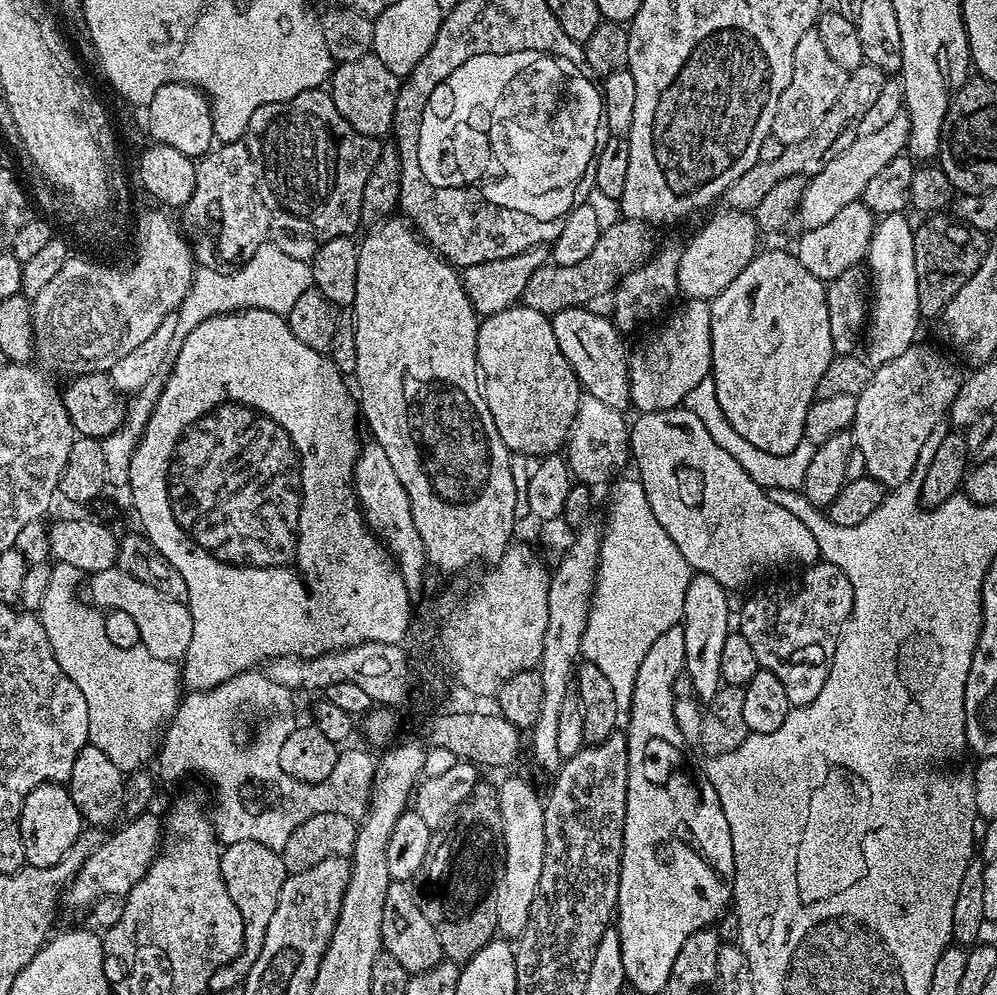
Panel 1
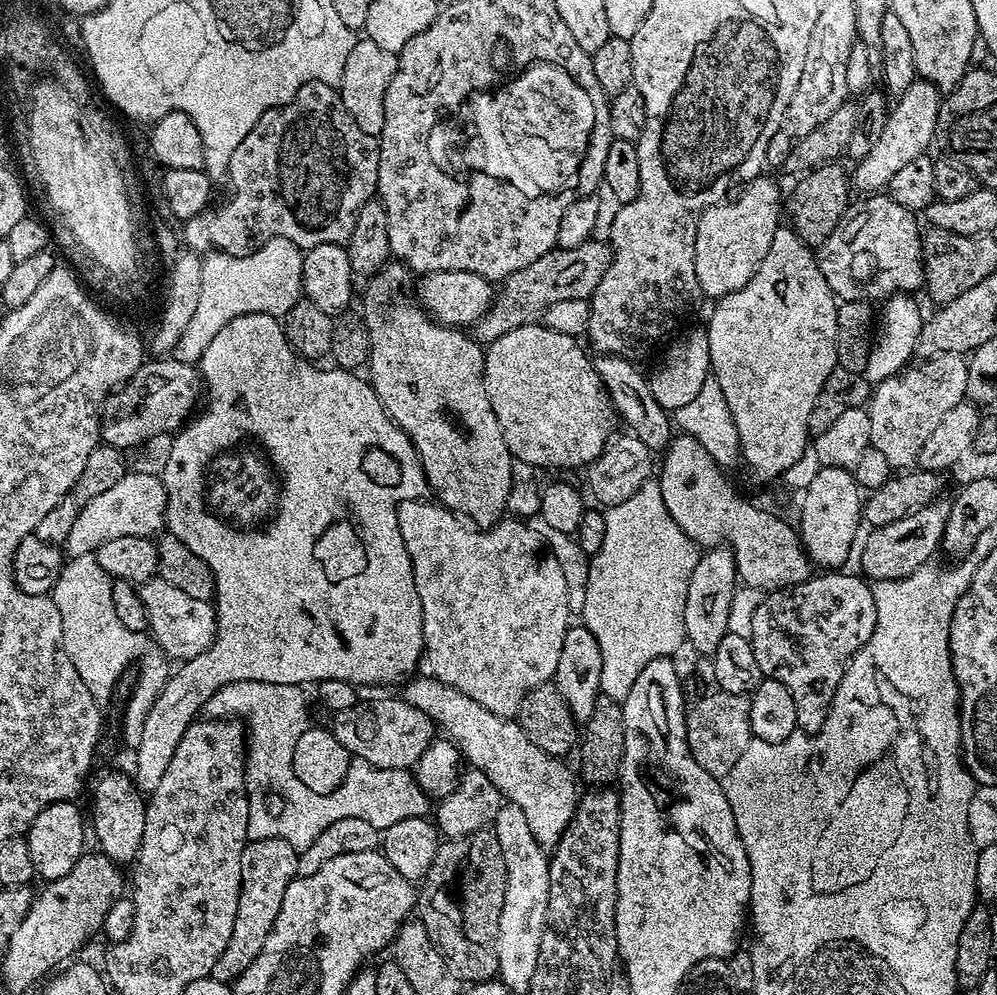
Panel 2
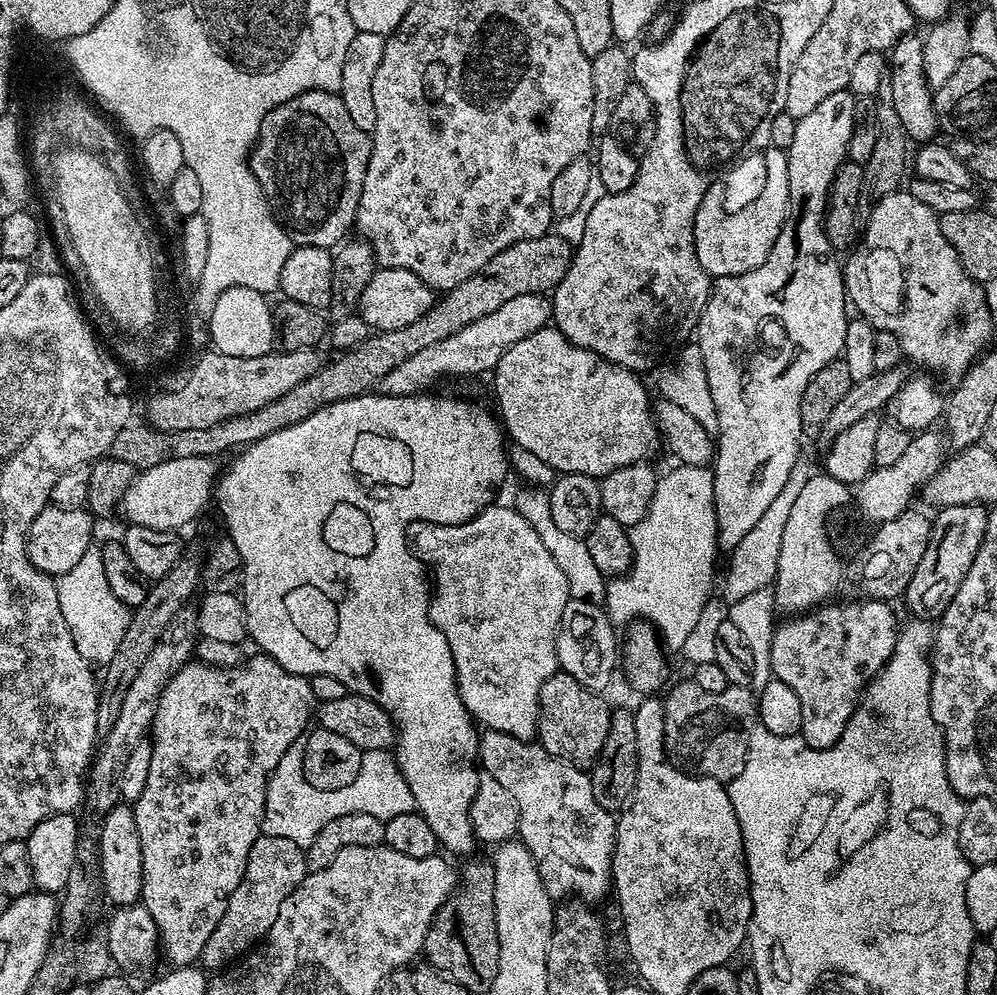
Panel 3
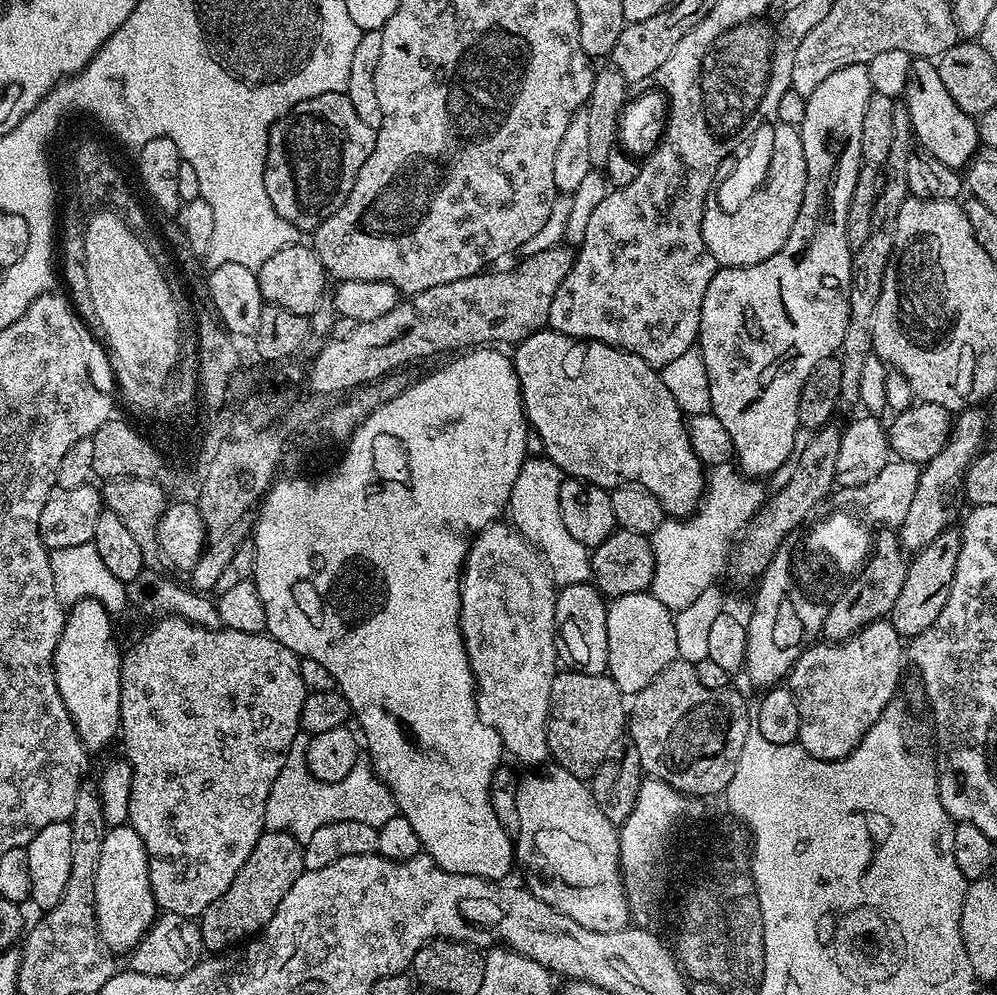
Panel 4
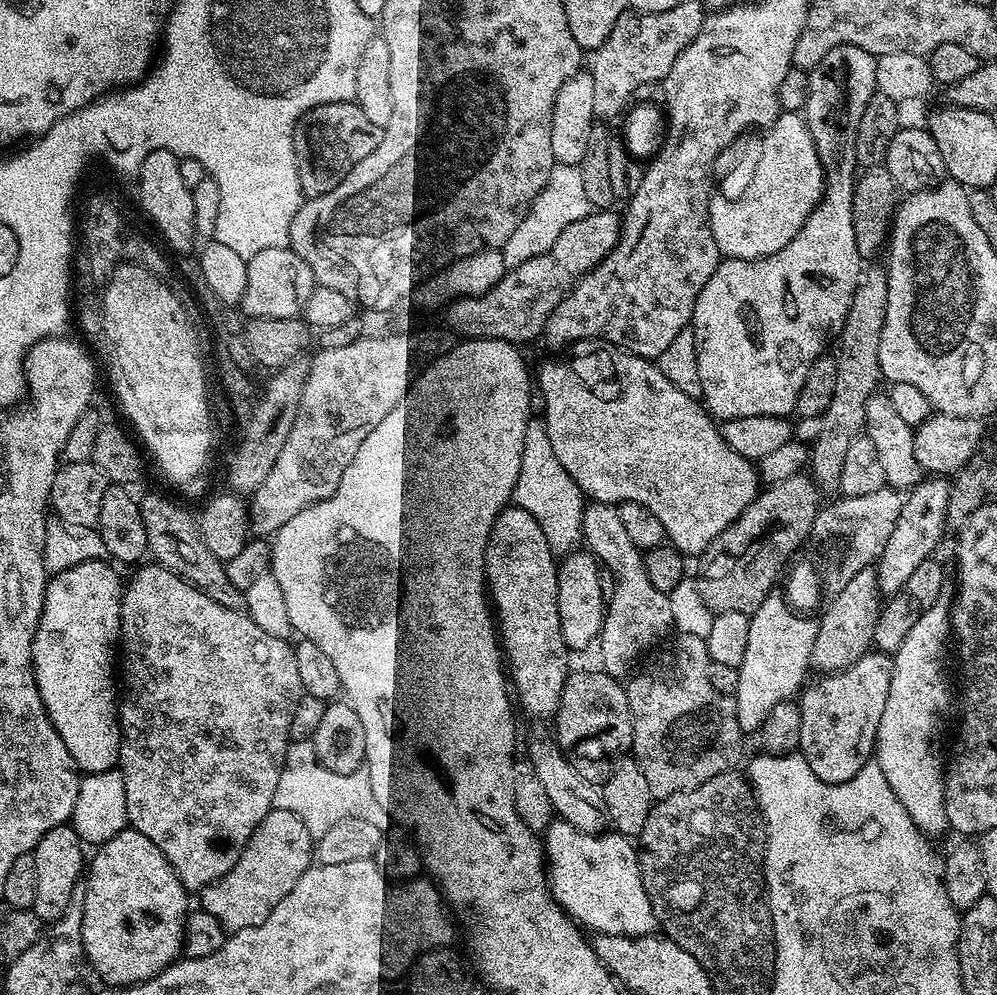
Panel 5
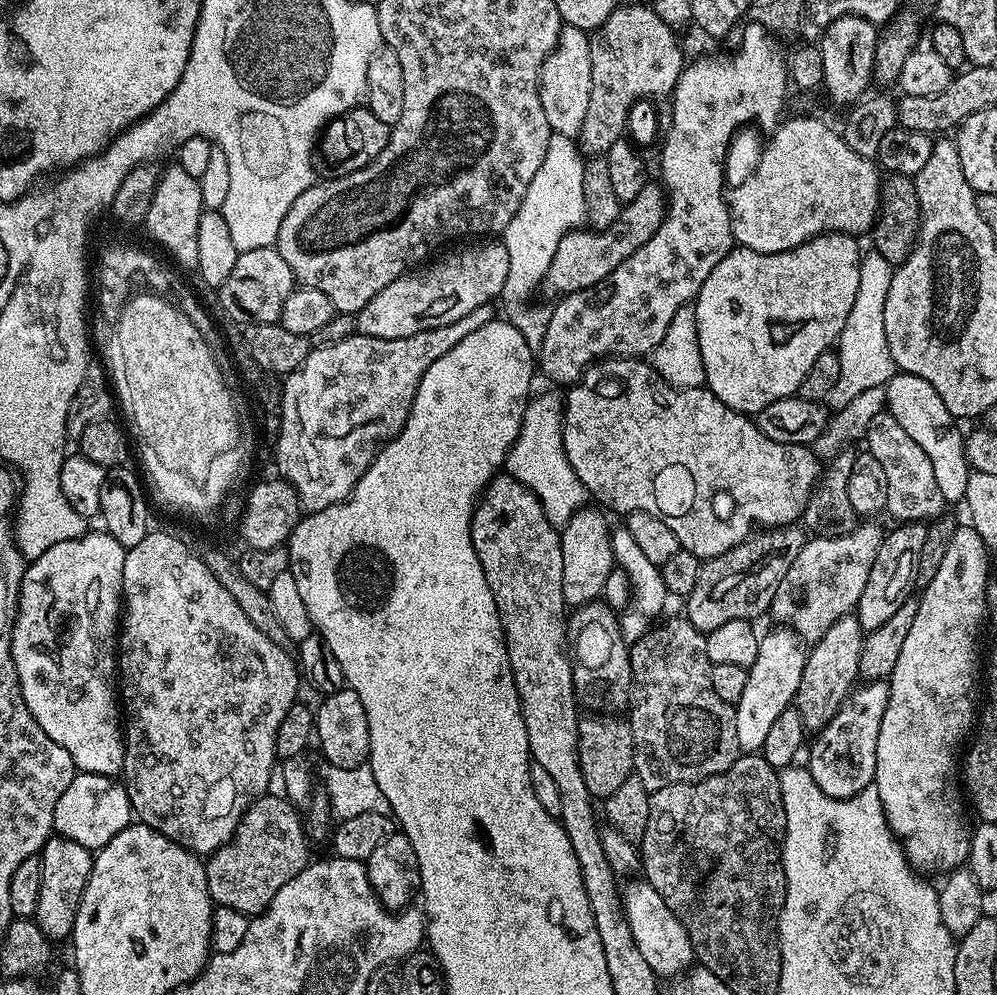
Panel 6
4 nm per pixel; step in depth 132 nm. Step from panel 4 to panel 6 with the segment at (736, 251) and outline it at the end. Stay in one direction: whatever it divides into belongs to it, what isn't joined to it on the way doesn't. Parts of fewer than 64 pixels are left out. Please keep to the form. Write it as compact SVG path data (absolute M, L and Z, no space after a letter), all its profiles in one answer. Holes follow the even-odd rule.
M808 116L787 120L772 137L767 137L761 160L750 178L731 189L728 213L733 241L755 252L785 252L823 232L847 232L854 237L859 237L860 232L867 233L880 211L881 169L869 157L854 154L843 135L830 125Z

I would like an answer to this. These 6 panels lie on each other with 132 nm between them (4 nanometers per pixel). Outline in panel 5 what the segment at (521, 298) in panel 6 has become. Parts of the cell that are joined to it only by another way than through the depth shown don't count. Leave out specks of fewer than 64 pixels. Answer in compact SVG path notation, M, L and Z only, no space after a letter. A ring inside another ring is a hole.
M557 164L550 170L550 178L546 186L542 186L542 190L534 198L524 220L519 223L517 230L514 230L500 250L503 254L505 269L516 268L522 262L545 253L566 226L579 218L588 216L591 211L592 207L586 198L586 190L582 186L580 167L574 164Z

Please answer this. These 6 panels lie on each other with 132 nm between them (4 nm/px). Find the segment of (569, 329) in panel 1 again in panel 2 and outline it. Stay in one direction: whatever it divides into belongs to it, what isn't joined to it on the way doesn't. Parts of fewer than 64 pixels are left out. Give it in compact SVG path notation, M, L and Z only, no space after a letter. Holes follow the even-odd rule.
M600 354L595 357L594 363L598 378L604 383L604 389L612 400L612 407L616 409L617 417L628 427L625 429L638 437L649 450L667 448L674 435L674 424L670 419L669 409L660 405L658 398L654 398L647 375L643 371L640 373L633 361L624 360L621 356Z

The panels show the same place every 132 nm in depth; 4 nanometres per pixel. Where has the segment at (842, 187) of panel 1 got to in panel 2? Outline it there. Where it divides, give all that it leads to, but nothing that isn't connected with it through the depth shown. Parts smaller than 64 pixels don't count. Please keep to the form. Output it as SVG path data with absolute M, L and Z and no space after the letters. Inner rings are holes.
M923 78L909 82L903 94L895 97L893 104L896 105L891 105L892 113L885 118L880 133L875 133L872 148L865 156L855 161L856 173L855 170L851 173L850 180L857 193L858 191L860 194L883 193L899 167L910 162L910 158L923 156L929 151L928 143L931 142L932 136L937 135L936 123L941 99L941 89L932 81Z

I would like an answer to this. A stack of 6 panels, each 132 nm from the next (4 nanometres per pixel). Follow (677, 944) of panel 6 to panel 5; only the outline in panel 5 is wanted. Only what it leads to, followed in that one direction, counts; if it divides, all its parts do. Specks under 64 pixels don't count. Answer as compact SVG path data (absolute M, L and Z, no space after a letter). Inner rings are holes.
M553 819L542 836L542 847L546 857L546 871L548 873L548 884L552 888L552 896L564 907L569 916L575 918L585 929L593 928L593 933L605 936L651 936L657 931L656 915L652 909L652 899L648 897L648 891L644 885L644 879L640 873L640 857L633 841L627 836L620 835L615 830L605 831L603 834L595 832L583 832L574 826L570 826L564 820Z

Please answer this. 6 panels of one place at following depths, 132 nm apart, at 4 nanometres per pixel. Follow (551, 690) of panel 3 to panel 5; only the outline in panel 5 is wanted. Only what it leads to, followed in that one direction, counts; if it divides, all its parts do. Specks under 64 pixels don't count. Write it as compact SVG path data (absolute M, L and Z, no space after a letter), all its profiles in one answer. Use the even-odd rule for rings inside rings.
M603 670L597 672L569 671L562 686L562 698L554 717L554 739L561 752L586 778L586 782L603 785L612 772L617 758L623 757L632 747L632 715L625 685Z

